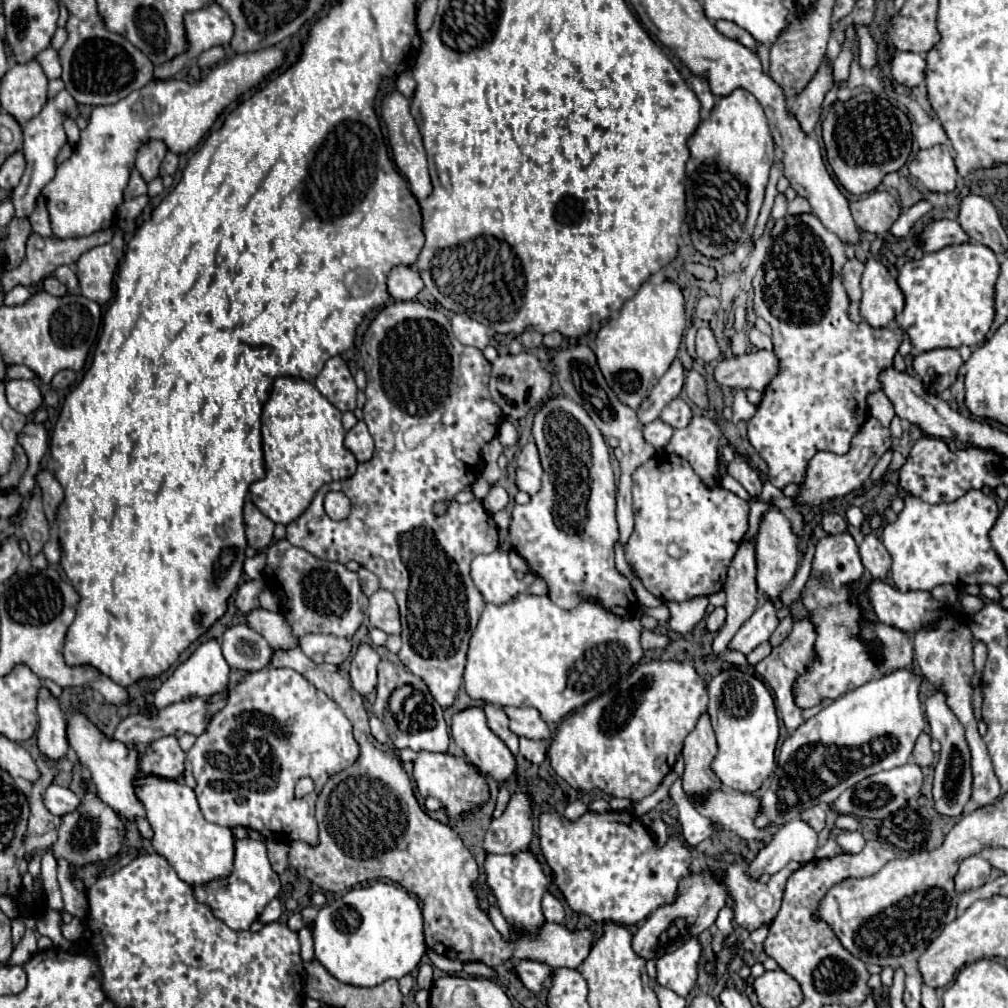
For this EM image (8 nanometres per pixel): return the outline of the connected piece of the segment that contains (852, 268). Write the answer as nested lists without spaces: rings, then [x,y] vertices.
[[[857,257],[849,259],[843,265],[843,287],[845,287],[845,291],[847,291],[851,301],[859,301],[861,299],[861,285],[859,285],[859,281],[861,281],[863,267],[865,267],[865,263],[861,259],[857,259]]]

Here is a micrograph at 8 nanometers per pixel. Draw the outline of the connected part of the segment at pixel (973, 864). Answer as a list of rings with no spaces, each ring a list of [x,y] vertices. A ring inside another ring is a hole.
[[[971,855],[965,861],[961,861],[959,873],[955,875],[955,889],[957,893],[977,889],[987,883],[989,875],[991,875],[991,865],[985,859],[981,859],[981,855]]]

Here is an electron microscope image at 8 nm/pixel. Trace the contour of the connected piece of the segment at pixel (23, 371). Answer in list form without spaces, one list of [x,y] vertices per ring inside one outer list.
[[[9,365],[7,367],[7,379],[33,379],[33,371],[25,365]]]

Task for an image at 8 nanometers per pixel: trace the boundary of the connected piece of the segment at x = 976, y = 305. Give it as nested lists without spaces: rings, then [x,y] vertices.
[[[975,241],[949,245],[941,251],[907,261],[897,277],[905,295],[905,309],[895,317],[899,327],[909,335],[917,351],[941,347],[979,345],[993,323],[993,295],[999,275],[997,255]]]

